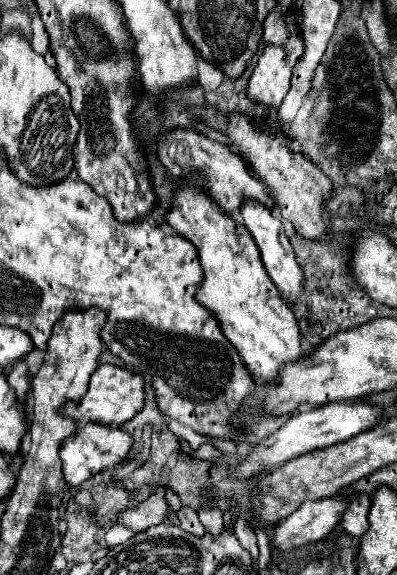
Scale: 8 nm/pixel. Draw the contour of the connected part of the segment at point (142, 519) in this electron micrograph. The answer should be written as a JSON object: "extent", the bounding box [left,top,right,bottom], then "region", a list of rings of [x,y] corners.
{"extent":[116,486,170,532],"region":[[[158,486],[158,490],[154,490],[154,494],[142,502],[142,506],[134,506],[134,510],[124,510],[116,524],[122,524],[134,532],[142,532],[152,524],[162,522],[164,518],[170,516],[170,506],[166,502],[166,488]]]}

